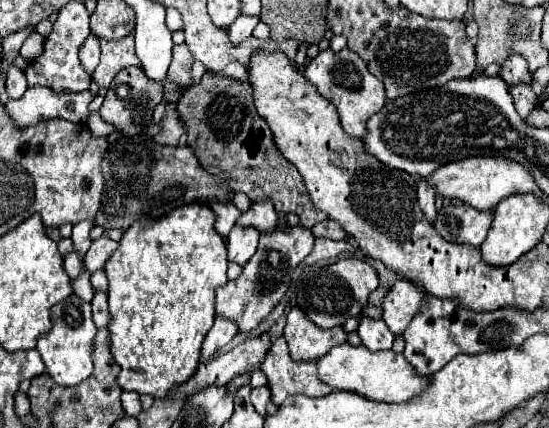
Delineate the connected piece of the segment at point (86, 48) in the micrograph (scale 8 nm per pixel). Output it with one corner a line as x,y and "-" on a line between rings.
97,36
87,38
87,42
79,50
79,58
81,58
81,66
85,68
85,72
93,74
93,70
99,64
99,38

